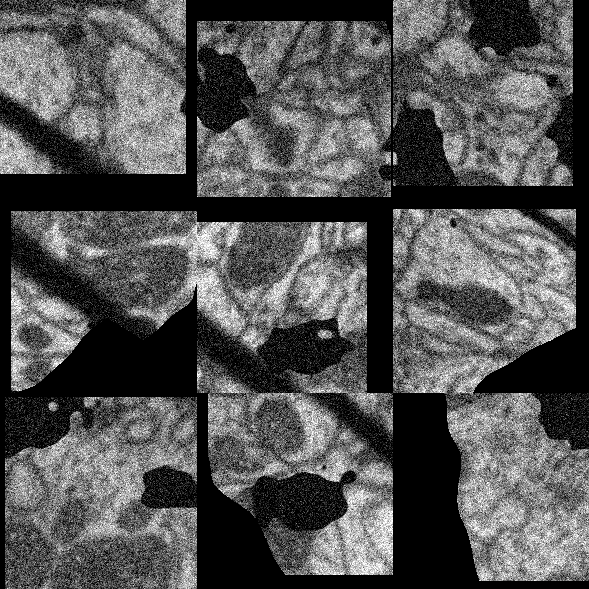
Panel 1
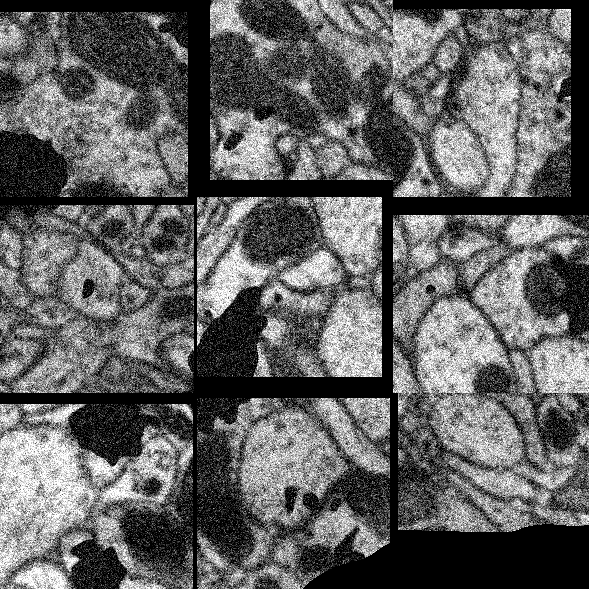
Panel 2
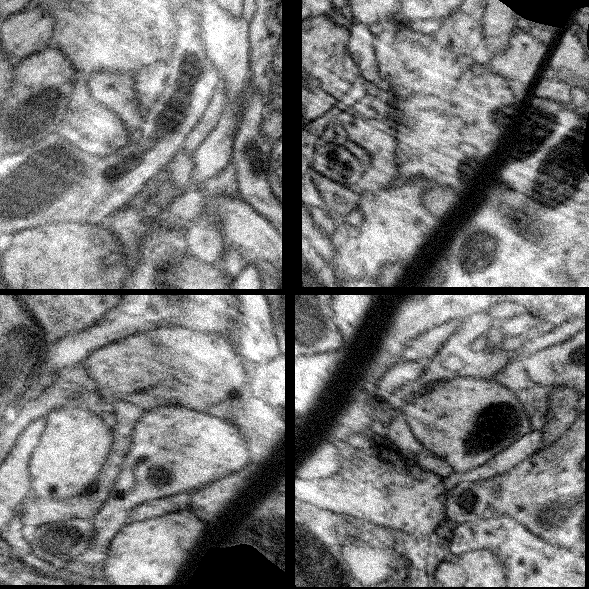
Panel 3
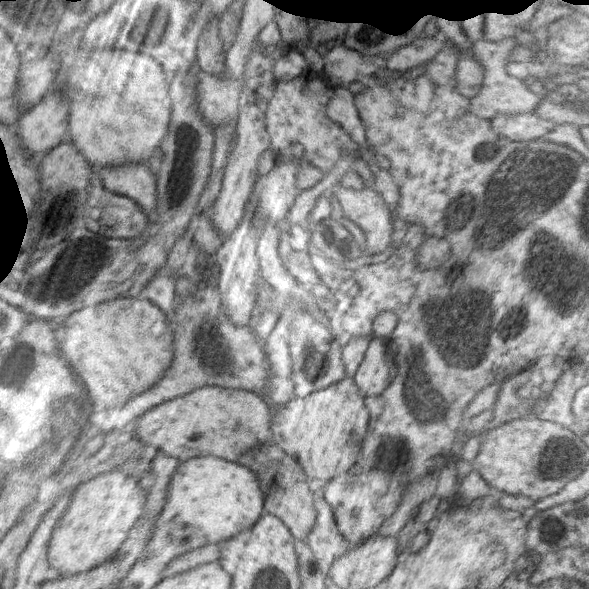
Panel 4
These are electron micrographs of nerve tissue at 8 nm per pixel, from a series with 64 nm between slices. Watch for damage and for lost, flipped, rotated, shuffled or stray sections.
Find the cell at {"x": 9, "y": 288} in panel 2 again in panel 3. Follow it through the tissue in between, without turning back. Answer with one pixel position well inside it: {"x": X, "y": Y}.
{"x": 318, "y": 1}

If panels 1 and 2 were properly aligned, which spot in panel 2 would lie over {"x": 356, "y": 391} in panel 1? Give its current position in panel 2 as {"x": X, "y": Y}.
{"x": 257, "y": 62}

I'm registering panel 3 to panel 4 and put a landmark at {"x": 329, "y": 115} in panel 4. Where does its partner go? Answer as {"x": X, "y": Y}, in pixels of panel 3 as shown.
{"x": 349, "y": 53}

